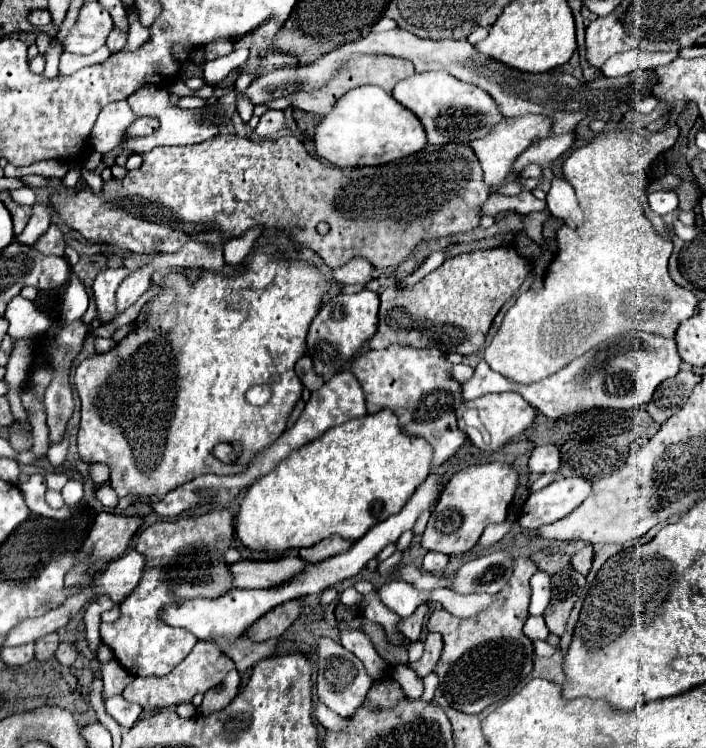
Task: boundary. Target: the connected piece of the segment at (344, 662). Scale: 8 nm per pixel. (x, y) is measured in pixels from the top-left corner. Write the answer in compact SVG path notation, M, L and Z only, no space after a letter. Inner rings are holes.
M318 637L316 639L316 667L318 667L318 699L326 703L332 711L336 711L340 717L348 717L354 713L356 707L360 707L372 687L372 677L366 673L362 661L354 657L350 651L346 651L338 641L330 637Z

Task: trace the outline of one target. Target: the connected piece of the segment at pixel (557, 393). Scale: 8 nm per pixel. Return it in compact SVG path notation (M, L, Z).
M632 331L628 335L610 337L598 347L590 349L586 355L570 363L568 367L556 371L544 381L532 383L530 387L518 387L506 381L500 373L492 371L488 363L482 359L466 383L462 383L462 397L474 399L486 393L500 391L518 391L524 399L528 399L540 413L550 419L558 419L568 413L582 413L594 407L608 409L634 409L646 405L652 399L654 389L664 381L674 377L680 371L680 355L676 351L674 339L662 339L656 335L646 335L642 331Z

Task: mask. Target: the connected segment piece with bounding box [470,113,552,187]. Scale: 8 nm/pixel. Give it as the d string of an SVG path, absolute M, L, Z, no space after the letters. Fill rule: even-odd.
M532 113L530 115L520 115L520 117L506 117L498 125L494 125L488 135L484 135L480 139L474 139L470 143L470 147L476 151L476 155L480 159L480 165L482 165L482 171L484 171L484 181L490 187L498 187L502 183L502 179L506 179L508 173L512 171L514 161L518 159L518 155L530 143L550 135L550 129L552 129L550 121L552 119L546 117L546 115L532 115Z

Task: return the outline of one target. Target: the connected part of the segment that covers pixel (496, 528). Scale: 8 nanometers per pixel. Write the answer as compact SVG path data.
M506 519L506 521L502 521L502 523L488 525L488 527L484 529L484 533L482 533L478 545L480 545L480 547L490 547L490 545L494 545L496 541L500 541L500 539L512 529L512 525L514 525L512 519Z

